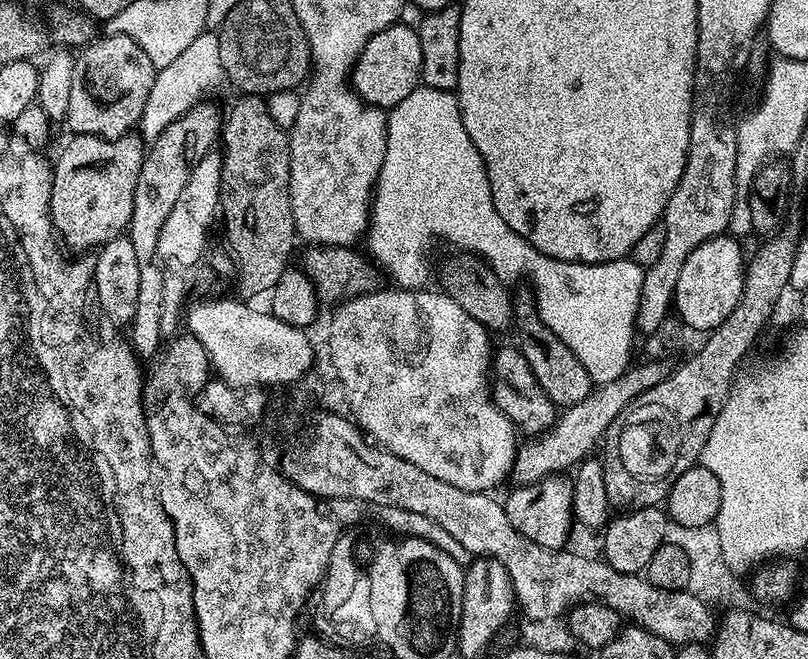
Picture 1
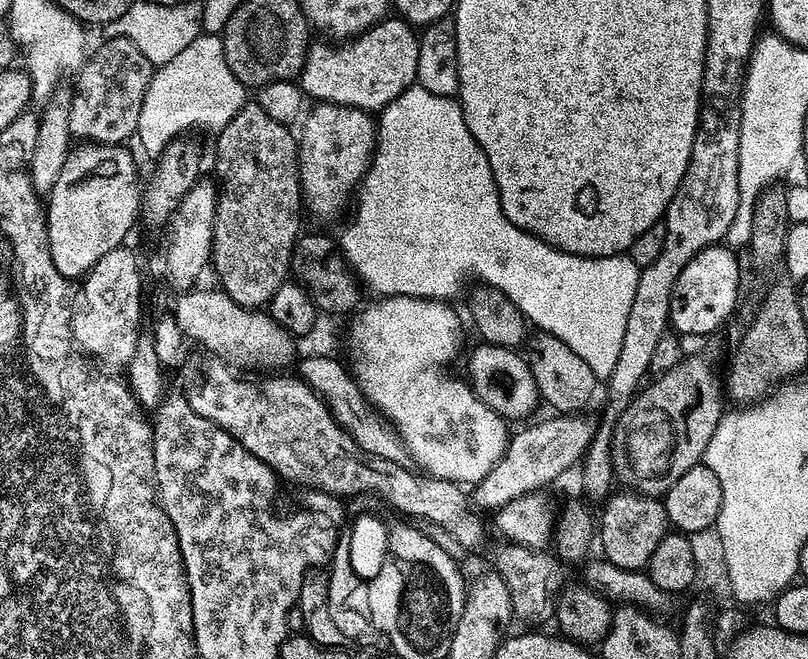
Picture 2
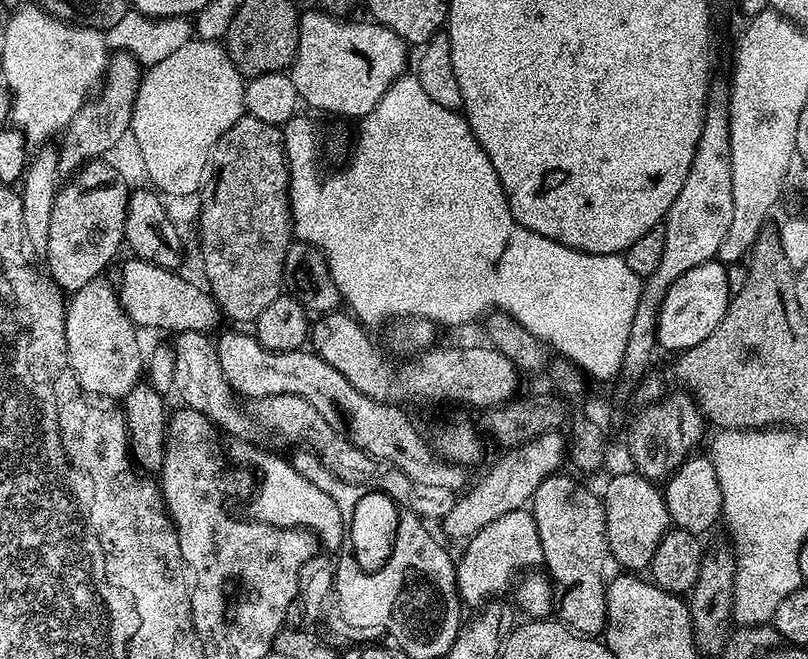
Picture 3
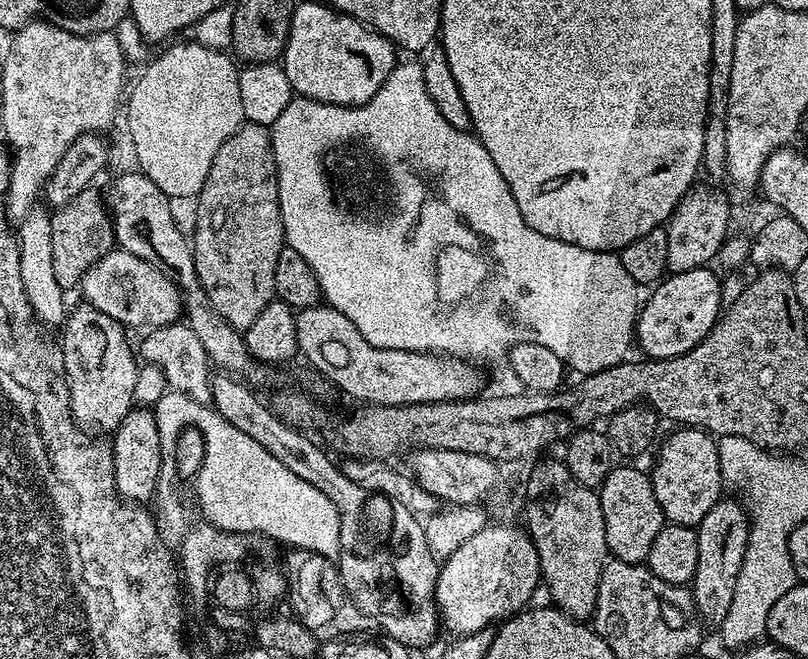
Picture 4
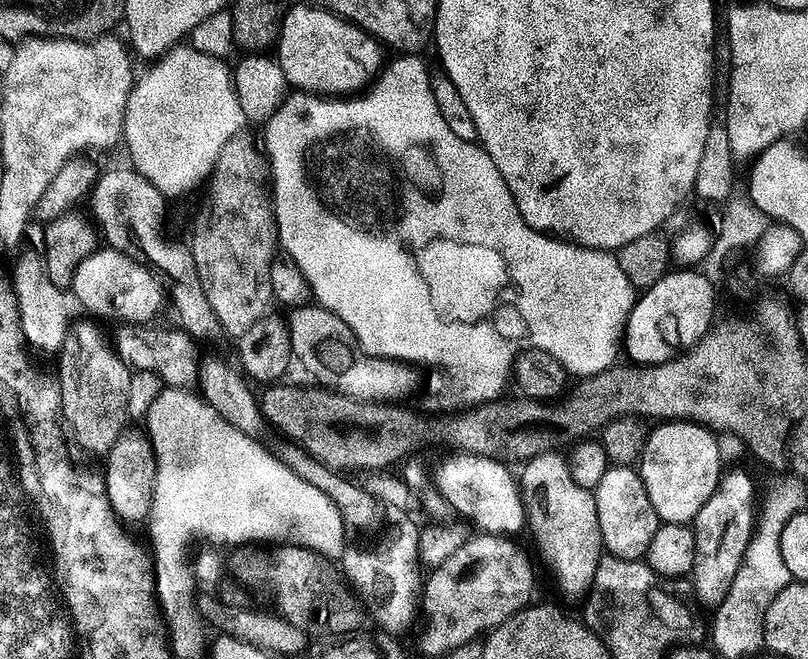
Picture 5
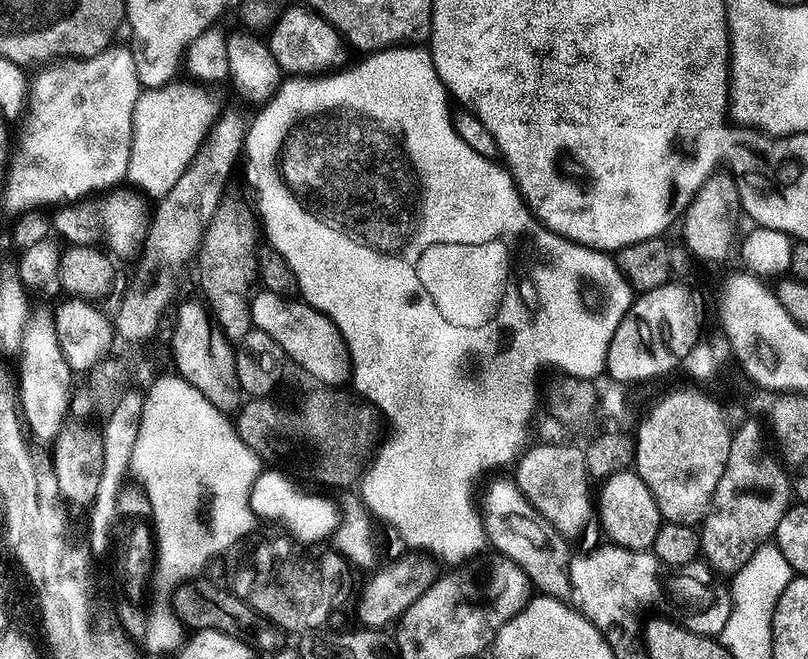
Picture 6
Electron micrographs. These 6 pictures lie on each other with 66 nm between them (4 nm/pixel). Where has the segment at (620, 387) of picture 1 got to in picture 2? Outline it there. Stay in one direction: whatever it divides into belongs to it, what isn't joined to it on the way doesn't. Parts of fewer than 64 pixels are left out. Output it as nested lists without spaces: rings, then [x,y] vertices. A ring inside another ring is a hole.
[[[552,414],[549,420],[529,423],[524,426],[529,428],[521,432],[513,431],[494,470],[490,470],[490,474],[486,474],[486,478],[479,480],[471,489],[471,503],[477,509],[495,510],[506,506],[506,502],[514,502],[514,498],[547,489],[547,484],[554,483],[563,472],[570,471],[572,467],[575,469],[584,459],[596,432],[597,421],[586,415]]]

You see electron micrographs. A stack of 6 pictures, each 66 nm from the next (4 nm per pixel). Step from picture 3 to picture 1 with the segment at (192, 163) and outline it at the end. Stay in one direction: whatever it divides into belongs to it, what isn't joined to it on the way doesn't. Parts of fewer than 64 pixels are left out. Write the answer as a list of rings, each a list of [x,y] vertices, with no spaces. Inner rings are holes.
[[[205,30],[194,39],[185,51],[174,59],[174,62],[157,71],[154,86],[146,98],[144,113],[138,125],[138,132],[145,141],[151,142],[170,126],[182,114],[186,114],[195,104],[201,103],[204,96],[224,76],[224,67],[220,57],[220,38],[215,31]]]

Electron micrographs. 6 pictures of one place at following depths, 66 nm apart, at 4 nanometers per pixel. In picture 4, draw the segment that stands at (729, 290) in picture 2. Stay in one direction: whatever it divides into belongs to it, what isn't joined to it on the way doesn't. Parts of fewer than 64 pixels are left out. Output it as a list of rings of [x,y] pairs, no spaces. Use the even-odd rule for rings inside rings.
[[[711,267],[691,268],[685,272],[665,275],[651,289],[652,297],[643,301],[636,317],[635,343],[645,357],[669,360],[690,351],[715,326],[722,315],[720,280]]]

